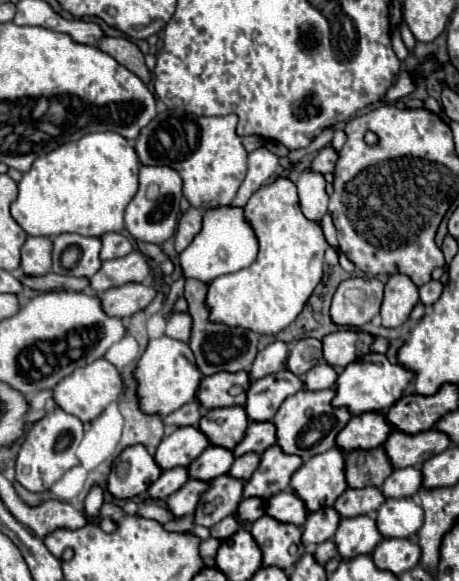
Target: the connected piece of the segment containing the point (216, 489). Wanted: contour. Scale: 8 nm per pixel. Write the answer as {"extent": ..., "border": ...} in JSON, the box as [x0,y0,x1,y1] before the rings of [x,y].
{"extent":[196,473,244,527],"border":[[[228,473],[224,477],[216,477],[216,481],[210,483],[210,489],[202,495],[202,503],[208,499],[208,501],[218,501],[218,505],[214,507],[212,515],[206,515],[200,503],[200,507],[196,509],[196,523],[212,527],[226,515],[234,515],[238,503],[242,501],[242,491],[244,491],[244,479],[236,479]]]}

